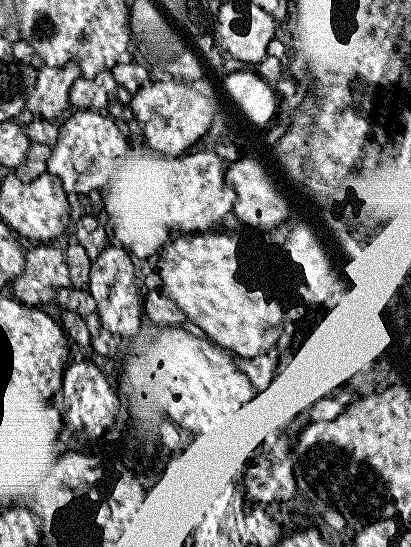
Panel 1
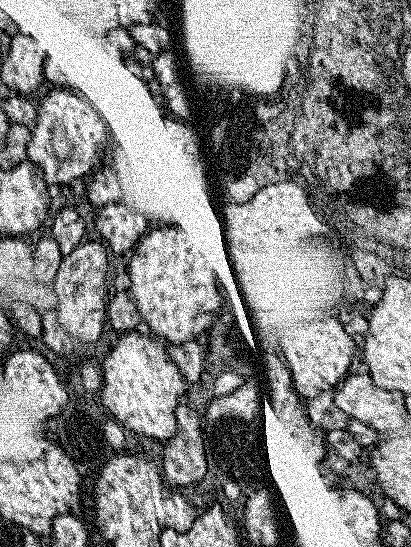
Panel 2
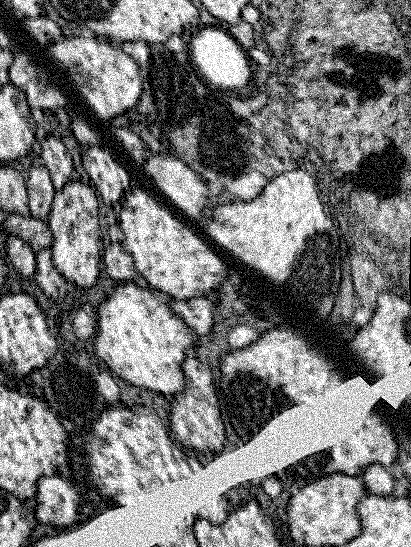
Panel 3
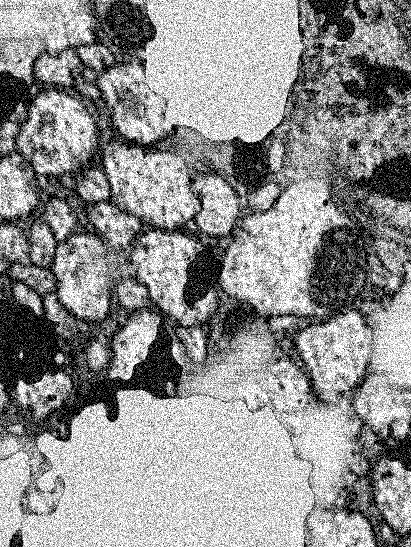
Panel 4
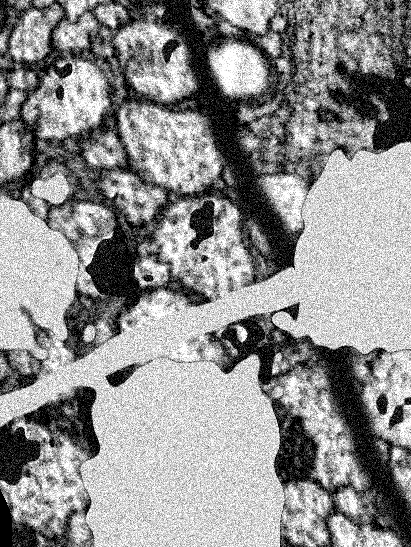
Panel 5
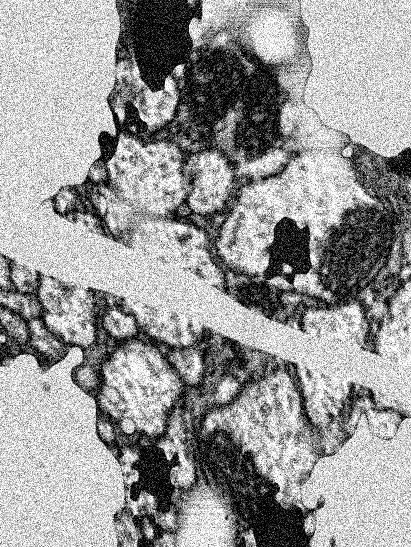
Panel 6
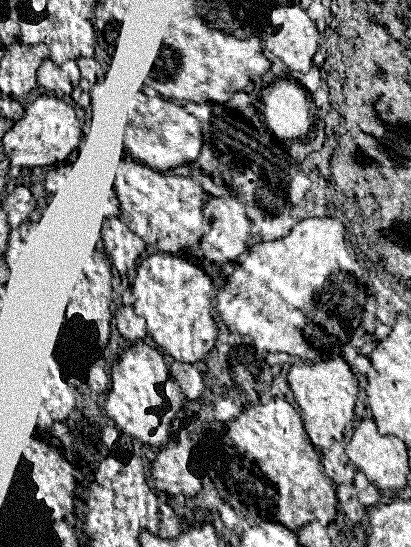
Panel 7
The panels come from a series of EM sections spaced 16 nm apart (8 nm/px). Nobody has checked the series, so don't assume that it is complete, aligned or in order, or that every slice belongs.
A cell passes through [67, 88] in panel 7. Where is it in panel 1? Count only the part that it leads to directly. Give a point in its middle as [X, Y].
[87, 94]

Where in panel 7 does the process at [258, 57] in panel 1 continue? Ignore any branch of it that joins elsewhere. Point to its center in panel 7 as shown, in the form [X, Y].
[291, 34]

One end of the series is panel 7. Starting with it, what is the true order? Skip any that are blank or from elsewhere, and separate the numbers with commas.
7, 6, 5, 4, 3, 2, 1

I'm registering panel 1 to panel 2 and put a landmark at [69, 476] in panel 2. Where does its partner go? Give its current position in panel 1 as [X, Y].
[134, 494]

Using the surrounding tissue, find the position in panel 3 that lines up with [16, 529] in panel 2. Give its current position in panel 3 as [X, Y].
[1, 494]

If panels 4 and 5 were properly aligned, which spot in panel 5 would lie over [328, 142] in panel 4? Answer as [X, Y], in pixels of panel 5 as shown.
[312, 143]

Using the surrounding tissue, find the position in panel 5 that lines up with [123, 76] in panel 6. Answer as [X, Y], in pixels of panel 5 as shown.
[137, 39]

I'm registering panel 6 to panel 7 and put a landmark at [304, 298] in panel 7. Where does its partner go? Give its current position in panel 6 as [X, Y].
[318, 238]

